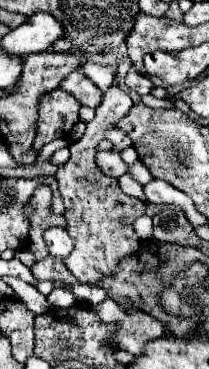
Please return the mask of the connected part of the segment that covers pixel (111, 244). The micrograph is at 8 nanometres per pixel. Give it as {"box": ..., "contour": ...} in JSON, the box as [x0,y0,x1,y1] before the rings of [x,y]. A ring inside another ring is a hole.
{"box":[57,85,145,283],"contour":[[[111,85],[105,95],[103,103],[97,107],[97,115],[93,121],[87,123],[85,135],[71,143],[71,159],[59,167],[57,171],[57,183],[59,193],[65,203],[65,229],[69,237],[73,239],[73,251],[67,257],[65,265],[67,269],[81,281],[81,283],[97,283],[107,273],[115,269],[115,265],[127,257],[133,255],[141,241],[133,229],[133,221],[145,213],[145,205],[129,195],[125,195],[119,189],[117,179],[107,177],[97,165],[95,165],[95,147],[105,137],[105,131],[115,127],[115,123],[127,115],[127,111],[133,107],[131,97],[119,89],[117,85]]]}

